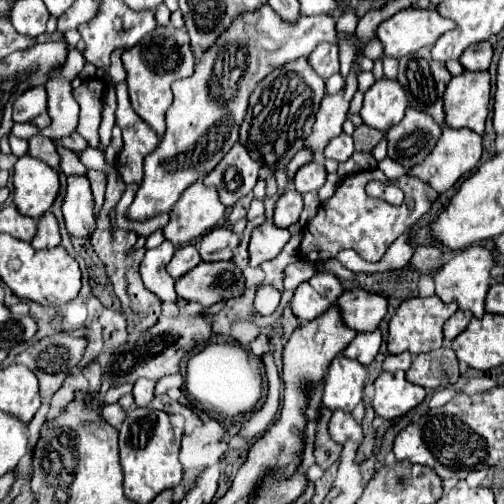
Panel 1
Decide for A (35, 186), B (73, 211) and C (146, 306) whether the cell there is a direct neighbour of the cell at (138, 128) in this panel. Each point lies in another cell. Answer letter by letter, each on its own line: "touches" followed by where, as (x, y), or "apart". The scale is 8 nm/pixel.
A: apart
B: apart
C: touches (120, 176)

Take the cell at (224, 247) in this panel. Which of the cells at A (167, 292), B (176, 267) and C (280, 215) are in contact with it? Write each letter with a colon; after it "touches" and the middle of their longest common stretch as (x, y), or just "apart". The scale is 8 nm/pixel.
A: apart
B: touches (198, 251)
C: apart

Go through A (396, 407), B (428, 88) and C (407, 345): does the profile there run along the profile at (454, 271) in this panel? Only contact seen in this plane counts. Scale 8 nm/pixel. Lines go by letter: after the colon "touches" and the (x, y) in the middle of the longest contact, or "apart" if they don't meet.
A: apart
B: apart
C: touches (448, 301)

